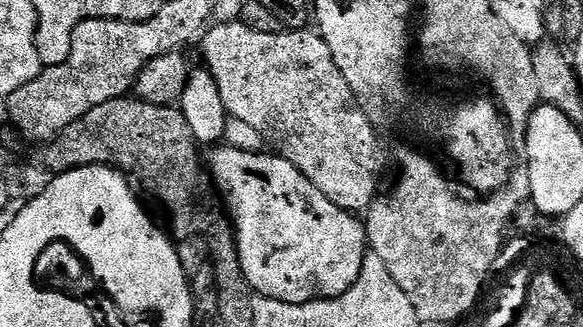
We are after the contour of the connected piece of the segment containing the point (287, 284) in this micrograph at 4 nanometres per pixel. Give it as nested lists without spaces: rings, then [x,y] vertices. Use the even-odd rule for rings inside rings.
[[[226,145],[212,146],[206,153],[208,153],[208,155],[205,155],[206,170],[213,180],[216,192],[225,200],[225,210],[235,228],[235,240],[239,250],[241,269],[255,295],[264,295],[266,299],[276,299],[286,303],[311,303],[315,299],[335,299],[338,295],[343,295],[359,279],[359,274],[363,268],[363,258],[369,253],[367,228],[362,218],[333,205],[333,201],[329,201],[329,197],[325,197],[325,193],[321,193],[321,189],[313,186],[292,163],[285,161],[280,155],[258,151],[242,151],[236,147]]]

